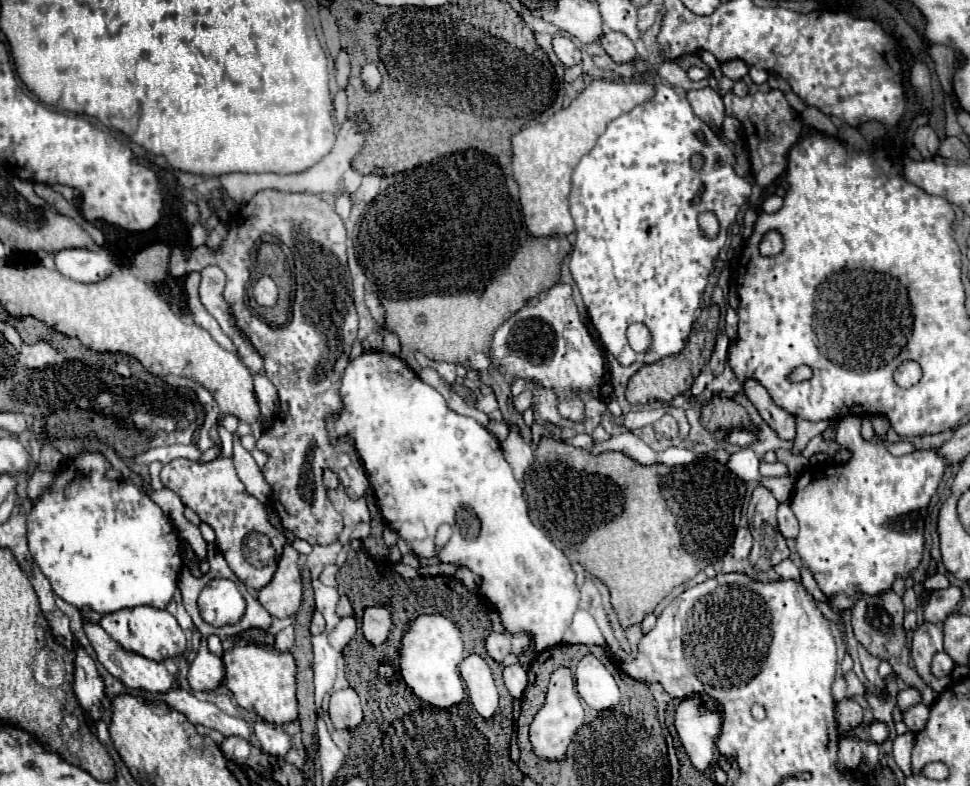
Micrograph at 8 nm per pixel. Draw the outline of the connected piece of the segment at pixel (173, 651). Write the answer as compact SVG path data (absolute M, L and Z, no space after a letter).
M136 606L136 608L122 608L112 614L104 614L100 620L102 628L118 640L118 644L126 644L126 648L134 648L134 652L142 652L142 656L150 656L150 660L166 660L174 656L182 656L186 652L186 636L178 626L176 618L166 610L152 608L152 606Z

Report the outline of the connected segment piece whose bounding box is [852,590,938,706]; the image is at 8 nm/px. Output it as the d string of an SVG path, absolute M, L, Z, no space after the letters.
M892 590L890 592L884 592L882 596L862 596L858 600L858 604L852 608L852 628L854 628L854 636L856 640L876 658L880 660L888 660L890 666L894 668L896 676L900 676L904 680L906 686L910 688L916 688L922 696L922 702L926 706L932 706L934 700L938 698L938 692L934 692L932 688L928 688L928 692L922 692L926 690L922 678L916 674L914 668L910 668L908 660L910 660L910 650L906 646L906 638L904 638L904 628L902 628L902 622L904 622L904 604L902 604L902 598L898 594L894 594Z

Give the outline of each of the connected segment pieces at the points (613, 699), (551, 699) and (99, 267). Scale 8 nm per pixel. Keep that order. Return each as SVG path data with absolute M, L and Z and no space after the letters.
M584 656L576 668L576 686L584 702L594 710L620 704L620 690L610 670L594 656Z
M558 668L550 678L550 688L548 688L544 706L534 716L534 720L530 724L532 752L538 758L546 758L546 760L552 760L552 762L562 762L566 758L566 750L568 750L568 744L572 742L572 736L582 726L582 720L584 720L584 708L582 708L578 692L574 688L572 672L568 668Z
M60 250L56 254L56 270L76 282L92 284L104 280L114 266L108 250Z

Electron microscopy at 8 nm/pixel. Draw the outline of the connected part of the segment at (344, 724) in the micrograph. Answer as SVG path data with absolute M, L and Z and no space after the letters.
M352 688L338 690L330 696L330 720L336 730L354 730L362 722L360 698Z

